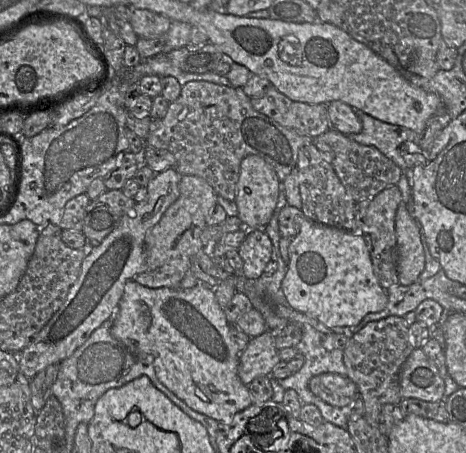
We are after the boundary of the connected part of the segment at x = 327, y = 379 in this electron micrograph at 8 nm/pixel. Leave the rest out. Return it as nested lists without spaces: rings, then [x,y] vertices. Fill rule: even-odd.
[[[323,373],[309,381],[311,392],[335,407],[346,407],[360,397],[356,384],[347,376]]]

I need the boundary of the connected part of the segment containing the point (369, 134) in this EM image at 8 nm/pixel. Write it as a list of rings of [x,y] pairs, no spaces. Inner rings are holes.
[[[355,110],[355,113],[361,120],[362,130],[360,133],[346,136],[359,144],[377,148],[403,172],[406,172],[406,163],[403,158],[404,143],[410,141],[419,145],[421,134],[403,126],[380,121],[361,110]]]

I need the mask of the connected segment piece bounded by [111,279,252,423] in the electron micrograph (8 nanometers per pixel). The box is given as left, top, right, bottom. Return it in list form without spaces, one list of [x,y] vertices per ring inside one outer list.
[[[133,279],[126,282],[118,310],[112,318],[111,334],[143,363],[151,364],[159,381],[191,409],[229,423],[235,414],[252,404],[248,387],[238,375],[240,353],[232,341],[224,308],[217,302],[214,288],[203,283],[188,289],[149,288]]]

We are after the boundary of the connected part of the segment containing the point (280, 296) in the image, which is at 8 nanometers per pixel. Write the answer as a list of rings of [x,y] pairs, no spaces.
[[[281,209],[274,210],[273,216],[264,232],[269,236],[273,244],[272,260],[277,262],[278,269],[272,275],[262,275],[258,279],[247,279],[239,276],[235,279],[237,292],[244,293],[250,299],[253,307],[257,309],[266,321],[268,330],[281,331],[290,322],[278,317],[274,311],[274,305],[290,306],[282,290],[282,281],[287,273],[287,264],[280,255],[280,239],[278,218]]]

